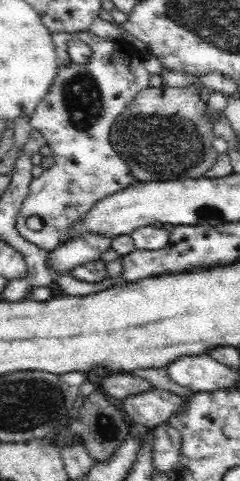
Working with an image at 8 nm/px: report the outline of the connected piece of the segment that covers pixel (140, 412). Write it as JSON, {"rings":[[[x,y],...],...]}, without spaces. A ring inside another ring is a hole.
{"rings":[[[153,386],[146,392],[122,398],[121,404],[124,409],[123,414],[128,414],[135,427],[155,428],[166,423],[176,412],[182,412],[186,408],[186,398]]]}

